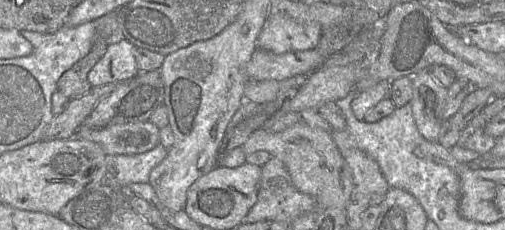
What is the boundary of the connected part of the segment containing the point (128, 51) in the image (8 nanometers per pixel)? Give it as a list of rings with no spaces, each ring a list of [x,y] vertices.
[[[125,39],[109,44],[104,55],[88,73],[92,87],[122,82],[139,73],[136,47]]]

